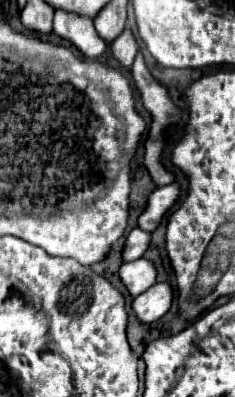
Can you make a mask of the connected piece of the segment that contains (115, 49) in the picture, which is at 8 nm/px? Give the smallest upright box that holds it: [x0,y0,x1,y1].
[112,28,138,68]

